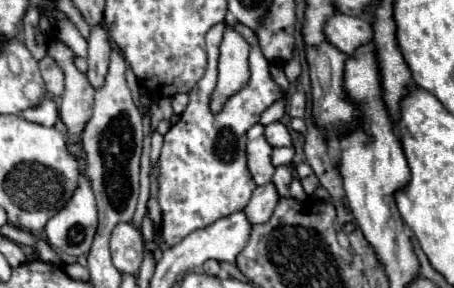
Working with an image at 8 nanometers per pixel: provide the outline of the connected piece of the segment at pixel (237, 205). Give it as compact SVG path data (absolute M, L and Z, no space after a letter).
M225 22L213 26L207 36L207 56L209 66L205 76L197 82L197 86L189 92L189 104L185 112L179 116L179 122L171 126L165 134L165 144L159 156L159 206L163 212L161 220L161 236L169 246L181 242L193 230L205 228L215 220L235 214L245 208L257 184L249 178L247 156L245 156L245 134L247 130L259 122L261 112L267 110L275 100L285 98L285 92L277 82L273 82L269 74L269 60L263 56L257 36L241 24L233 28L243 34L251 52L249 52L249 82L235 92L217 114L211 114L209 102L211 94L217 86L217 60L219 46L225 32Z

